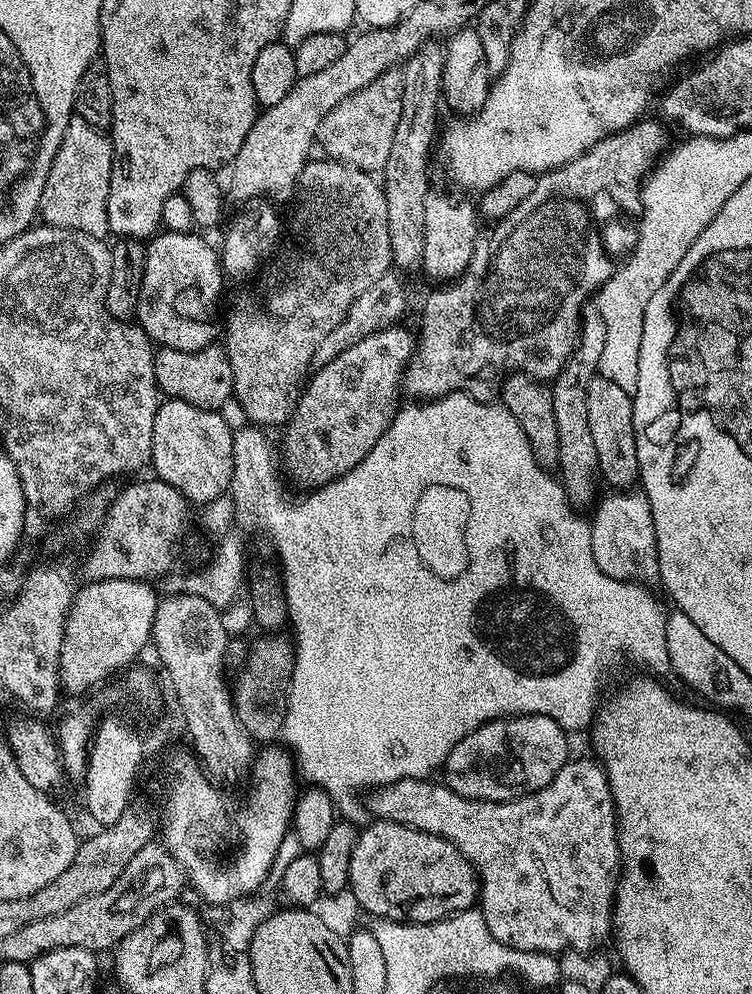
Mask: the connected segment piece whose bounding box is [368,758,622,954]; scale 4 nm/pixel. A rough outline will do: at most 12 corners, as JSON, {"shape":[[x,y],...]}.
{"shape":[[603,764],[471,800],[377,787],[376,820],[446,838],[511,948],[614,932],[620,834]]}

